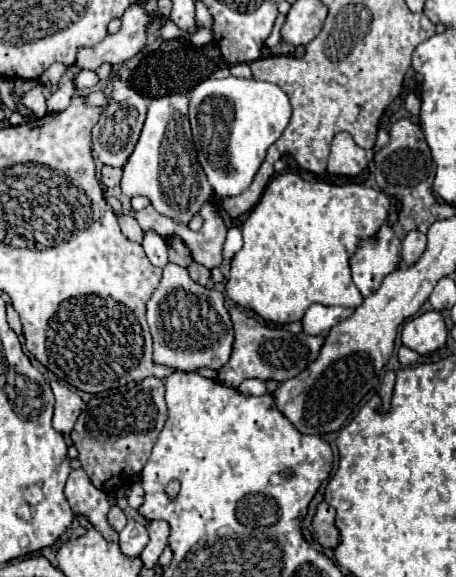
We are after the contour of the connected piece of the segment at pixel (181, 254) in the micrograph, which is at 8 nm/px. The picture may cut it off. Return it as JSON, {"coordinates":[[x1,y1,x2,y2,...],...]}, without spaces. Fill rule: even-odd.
{"coordinates":[[171,238,167,242,167,246,169,246,169,262,179,264,179,266,189,266,191,264,191,254,179,238]]}

